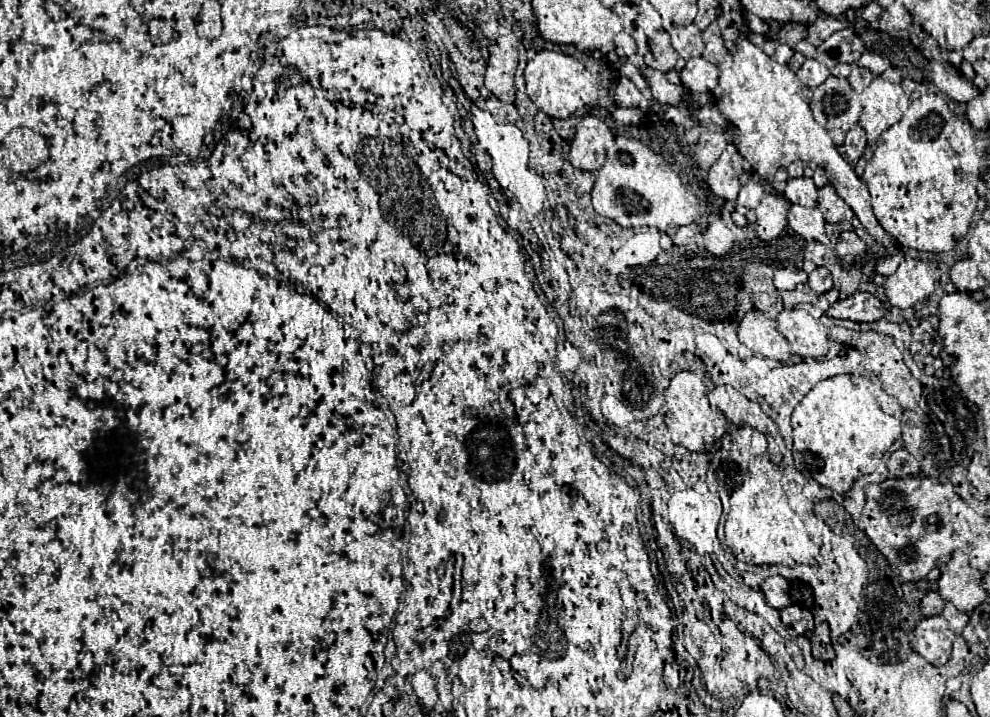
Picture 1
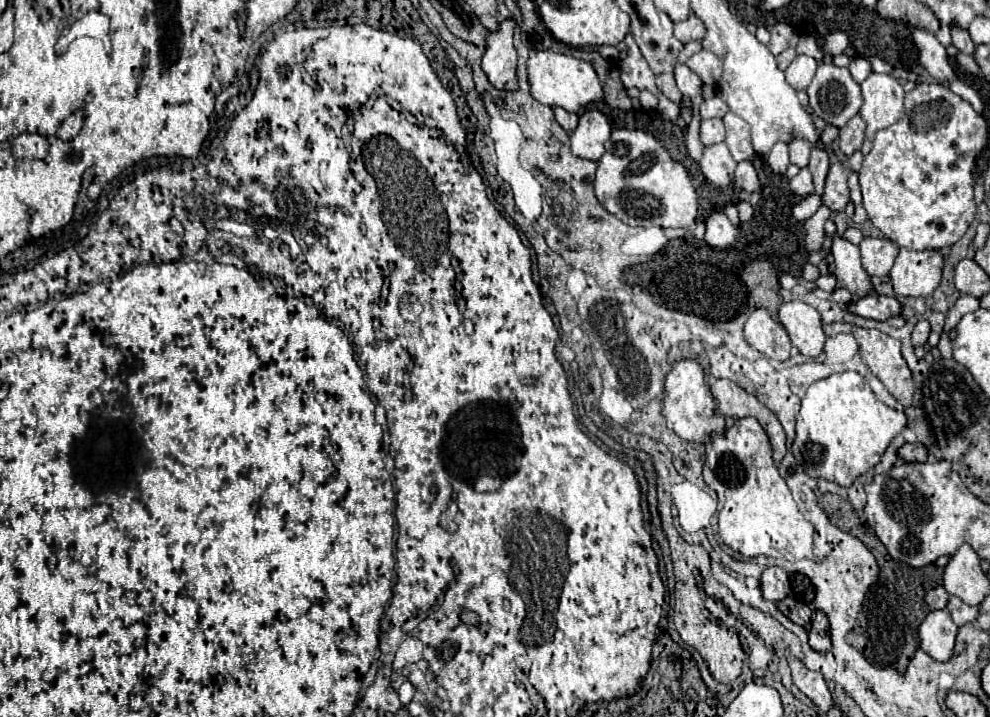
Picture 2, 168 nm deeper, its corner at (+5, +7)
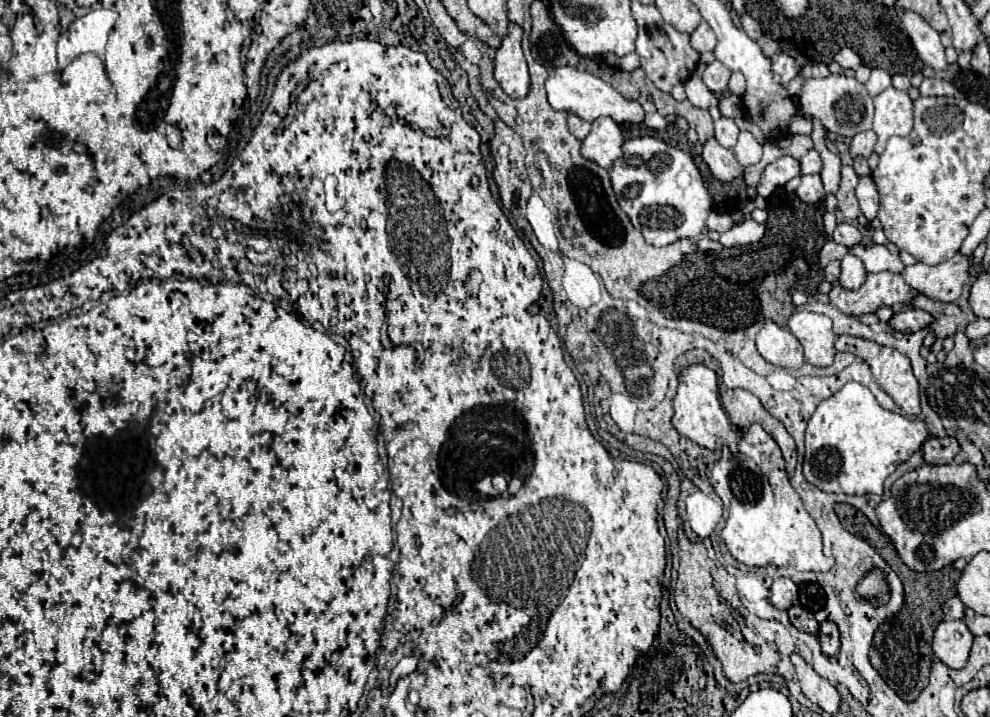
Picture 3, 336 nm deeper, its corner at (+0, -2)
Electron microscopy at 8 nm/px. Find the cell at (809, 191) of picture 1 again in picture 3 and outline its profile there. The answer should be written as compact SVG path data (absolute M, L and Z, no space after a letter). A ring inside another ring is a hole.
M818 174L814 176L802 176L802 182L796 190L796 196L802 200L802 202L808 202L808 204L816 204L816 202L822 202L824 200L824 188L822 188L822 180Z

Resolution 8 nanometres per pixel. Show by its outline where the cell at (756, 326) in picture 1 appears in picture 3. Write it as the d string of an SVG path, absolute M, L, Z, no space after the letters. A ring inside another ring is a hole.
M766 320L762 330L756 336L756 348L762 358L774 366L782 366L786 370L800 368L804 364L804 354L800 342L774 322Z

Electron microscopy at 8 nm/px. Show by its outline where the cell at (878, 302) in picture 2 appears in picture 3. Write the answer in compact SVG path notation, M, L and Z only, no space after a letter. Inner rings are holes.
M904 308L896 312L888 324L892 330L898 330L898 332L918 332L926 328L930 322L932 322L932 316L928 312L916 310L916 308Z

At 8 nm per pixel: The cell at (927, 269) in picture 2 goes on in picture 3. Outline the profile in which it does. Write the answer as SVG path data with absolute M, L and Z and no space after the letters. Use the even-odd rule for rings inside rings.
M960 252L938 264L938 266L928 266L928 264L914 264L906 266L902 276L908 286L912 286L918 294L934 300L934 302L954 302L962 294L962 286L968 278L970 270L970 260L962 256Z

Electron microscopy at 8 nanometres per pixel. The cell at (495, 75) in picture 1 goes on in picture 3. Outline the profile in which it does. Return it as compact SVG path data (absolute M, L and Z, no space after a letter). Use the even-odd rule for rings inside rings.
M518 24L508 26L508 36L502 38L494 56L494 78L510 98L524 98L530 88L528 66L522 54L522 28Z

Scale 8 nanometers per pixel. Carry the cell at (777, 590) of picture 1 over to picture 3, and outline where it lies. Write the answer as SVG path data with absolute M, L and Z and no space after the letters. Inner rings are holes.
M776 578L770 588L770 602L776 608L790 608L799 605L798 588L790 578Z

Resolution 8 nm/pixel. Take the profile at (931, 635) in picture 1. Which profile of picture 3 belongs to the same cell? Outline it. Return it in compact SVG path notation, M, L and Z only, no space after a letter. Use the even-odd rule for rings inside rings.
M944 620L934 630L932 650L948 668L960 670L968 662L968 652L972 646L972 634L962 620Z

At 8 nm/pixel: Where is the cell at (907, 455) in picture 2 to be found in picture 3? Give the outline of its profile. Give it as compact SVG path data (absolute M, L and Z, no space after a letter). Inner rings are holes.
M950 436L946 438L928 438L924 442L924 460L926 464L950 464L958 454L958 444Z

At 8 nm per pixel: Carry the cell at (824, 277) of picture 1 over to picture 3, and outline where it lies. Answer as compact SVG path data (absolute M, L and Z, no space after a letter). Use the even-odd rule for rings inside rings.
M880 272L880 274L868 274L864 288L856 292L844 290L840 284L832 284L828 296L830 296L830 304L836 306L840 312L858 316L866 312L876 312L880 306L904 304L912 296L916 296L916 292L908 288L902 274Z

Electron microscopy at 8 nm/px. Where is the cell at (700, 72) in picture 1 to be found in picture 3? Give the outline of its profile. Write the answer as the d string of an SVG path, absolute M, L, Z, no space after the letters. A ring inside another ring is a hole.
M718 60L710 62L710 64L704 68L704 72L702 72L704 84L706 84L710 90L714 90L714 92L726 90L726 88L728 88L728 78L730 78L730 70L728 70L722 62L718 62Z

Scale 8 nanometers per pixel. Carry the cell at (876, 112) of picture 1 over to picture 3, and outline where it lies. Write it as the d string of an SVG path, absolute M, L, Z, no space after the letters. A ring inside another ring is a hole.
M886 88L878 96L874 96L874 126L872 130L878 134L876 154L882 154L890 136L908 136L912 130L912 100L908 92Z

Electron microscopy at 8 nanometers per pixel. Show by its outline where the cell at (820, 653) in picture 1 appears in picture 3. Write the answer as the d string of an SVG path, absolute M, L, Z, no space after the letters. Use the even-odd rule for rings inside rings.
M830 620L820 624L820 632L818 632L818 640L822 646L822 654L824 656L834 656L840 648L840 638L838 638L838 628L836 624L832 624Z

